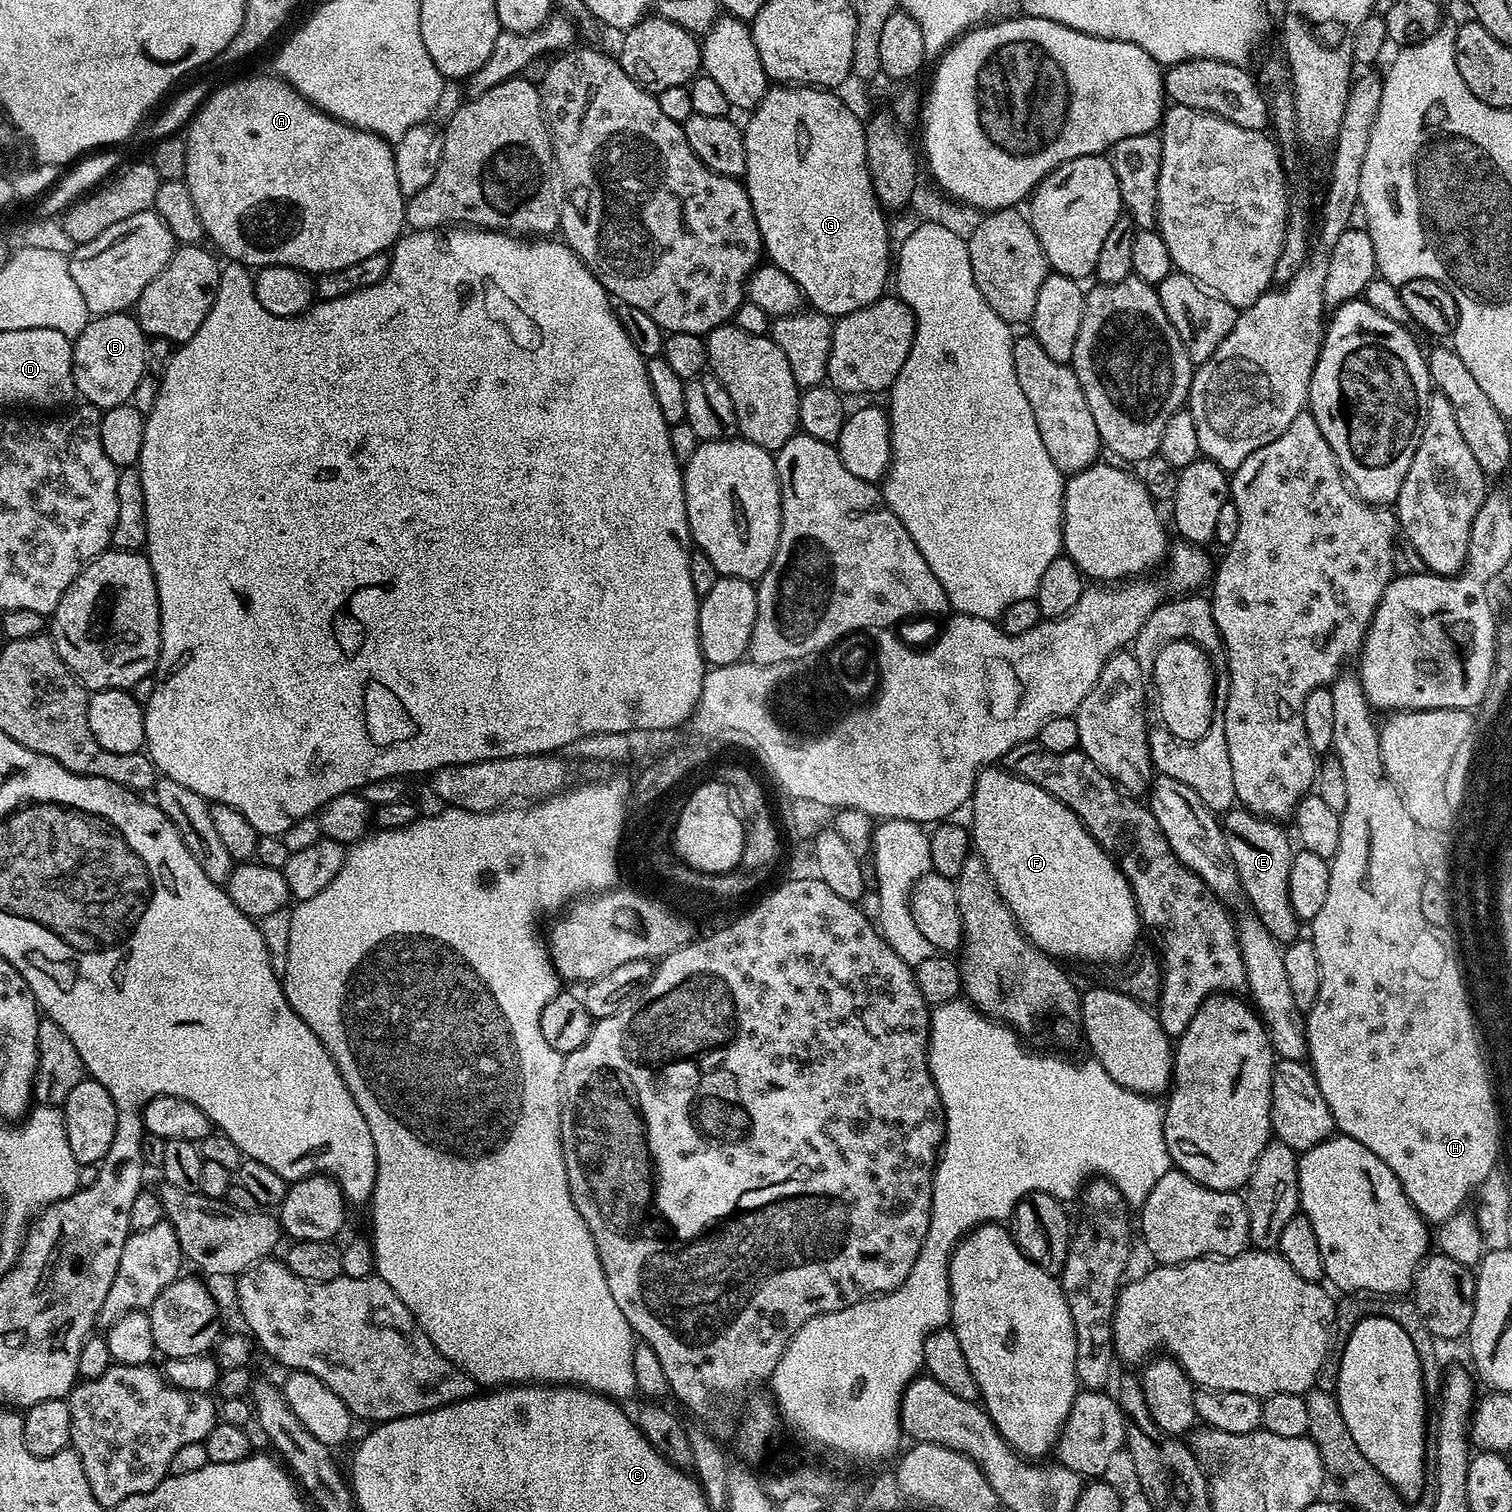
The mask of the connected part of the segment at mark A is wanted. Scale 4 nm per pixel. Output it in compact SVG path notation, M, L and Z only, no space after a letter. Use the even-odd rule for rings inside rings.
M248 76L245 80L232 80L224 84L216 93L209 95L204 105L193 117L186 128L188 149L186 150L186 174L184 184L190 190L190 198L194 198L194 210L198 210L198 218L204 227L205 237L213 240L228 255L229 261L259 270L270 264L281 264L298 268L309 274L321 272L340 272L344 268L354 266L370 254L388 252L405 231L404 206L406 197L398 186L398 175L395 169L393 145L380 136L365 129L354 128L340 120L329 116L302 94L298 94L279 76Z

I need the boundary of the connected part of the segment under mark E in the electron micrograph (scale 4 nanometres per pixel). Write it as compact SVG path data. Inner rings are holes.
M1233 806L1223 813L1222 825L1226 847L1237 870L1243 899L1248 899L1251 915L1261 920L1276 943L1287 946L1301 935L1302 921L1290 906L1290 866L1294 844L1279 823L1261 818L1243 806Z

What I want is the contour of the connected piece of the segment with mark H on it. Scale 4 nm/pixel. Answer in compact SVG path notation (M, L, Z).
M1341 671L1332 681L1332 697L1334 698L1334 742L1331 751L1336 752L1336 760L1340 763L1340 776L1344 779L1344 808L1340 812L1340 833L1338 834L1338 850L1330 861L1330 890L1326 893L1326 902L1322 910L1310 922L1310 939L1314 950L1318 954L1320 967L1320 985L1318 998L1314 1006L1306 1013L1306 1033L1308 1040L1307 1059L1310 1061L1312 1072L1316 1075L1318 1090L1322 1090L1322 1098L1326 1098L1326 1106L1330 1106L1330 1114L1334 1118L1337 1129L1343 1135L1354 1138L1370 1150L1370 1154L1378 1154L1390 1170L1394 1170L1394 1178L1402 1186L1406 1198L1418 1210L1418 1214L1429 1225L1439 1226L1449 1220L1453 1214L1461 1211L1468 1200L1468 1195L1475 1193L1480 1184L1489 1174L1495 1160L1502 1156L1502 1135L1500 1136L1500 1108L1489 1099L1488 1084L1485 1083L1484 1068L1481 1067L1480 1053L1476 1048L1476 1041L1471 1033L1467 1004L1460 989L1456 970L1461 961L1456 958L1456 952L1444 937L1445 929L1430 926L1424 915L1412 914L1412 894L1402 890L1402 858L1396 860L1398 848L1404 844L1422 844L1422 836L1416 827L1414 818L1410 818L1410 810L1402 802L1396 787L1384 769L1382 754L1380 753L1380 729L1377 721L1372 721L1374 715L1366 694L1362 690L1362 682L1355 671Z

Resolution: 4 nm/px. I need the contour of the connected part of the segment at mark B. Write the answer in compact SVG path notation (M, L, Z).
M128 312L89 319L82 334L74 338L72 346L72 373L76 392L84 395L91 407L101 410L129 403L134 386L138 386L138 382L146 375L147 342L146 333L140 329L135 315Z

